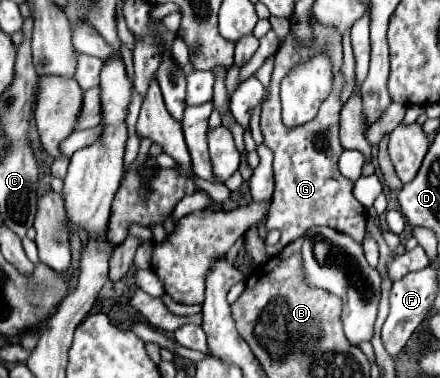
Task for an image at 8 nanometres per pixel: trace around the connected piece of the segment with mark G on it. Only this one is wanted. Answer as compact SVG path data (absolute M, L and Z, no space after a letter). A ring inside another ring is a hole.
M314 16L310 18L310 26L314 32L314 46L298 46L292 32L286 36L284 44L278 48L274 54L274 70L272 70L272 82L270 82L270 94L268 102L262 104L262 136L264 144L274 152L274 180L276 180L276 190L272 196L272 206L266 222L266 230L280 230L282 232L282 246L290 244L292 240L304 236L306 228L310 226L330 226L338 232L344 232L352 236L358 244L362 244L364 234L366 234L366 212L364 206L354 198L352 186L354 182L344 178L338 170L338 158L342 154L342 144L338 136L338 116L342 110L342 84L344 76L340 72L342 68L342 36L336 32L336 28L320 24ZM322 44L328 46L332 66L334 66L334 90L328 96L328 100L322 102L318 114L314 120L288 128L282 122L280 116L280 82L288 74L290 66L296 64L298 60L306 60L320 48Z

